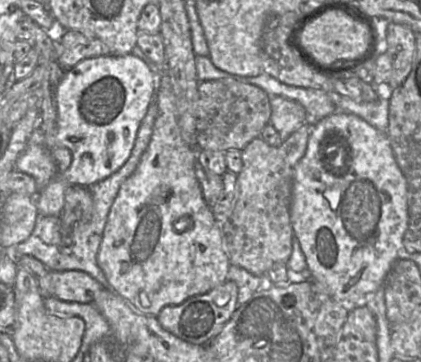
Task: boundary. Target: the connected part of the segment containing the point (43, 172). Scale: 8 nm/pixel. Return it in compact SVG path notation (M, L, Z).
M39 128L35 129L23 153L17 159L16 170L30 175L39 191L57 175L57 166L44 145Z

